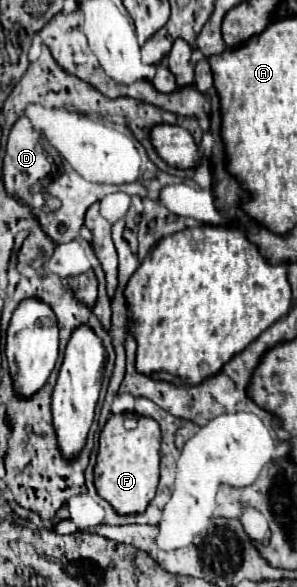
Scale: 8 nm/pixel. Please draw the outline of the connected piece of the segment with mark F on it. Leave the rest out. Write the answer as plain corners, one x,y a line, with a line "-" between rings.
112,414
100,432
100,450
94,466
98,494
120,514
144,512
156,494
160,462
160,426
148,416
138,416
134,428
126,428
126,414

